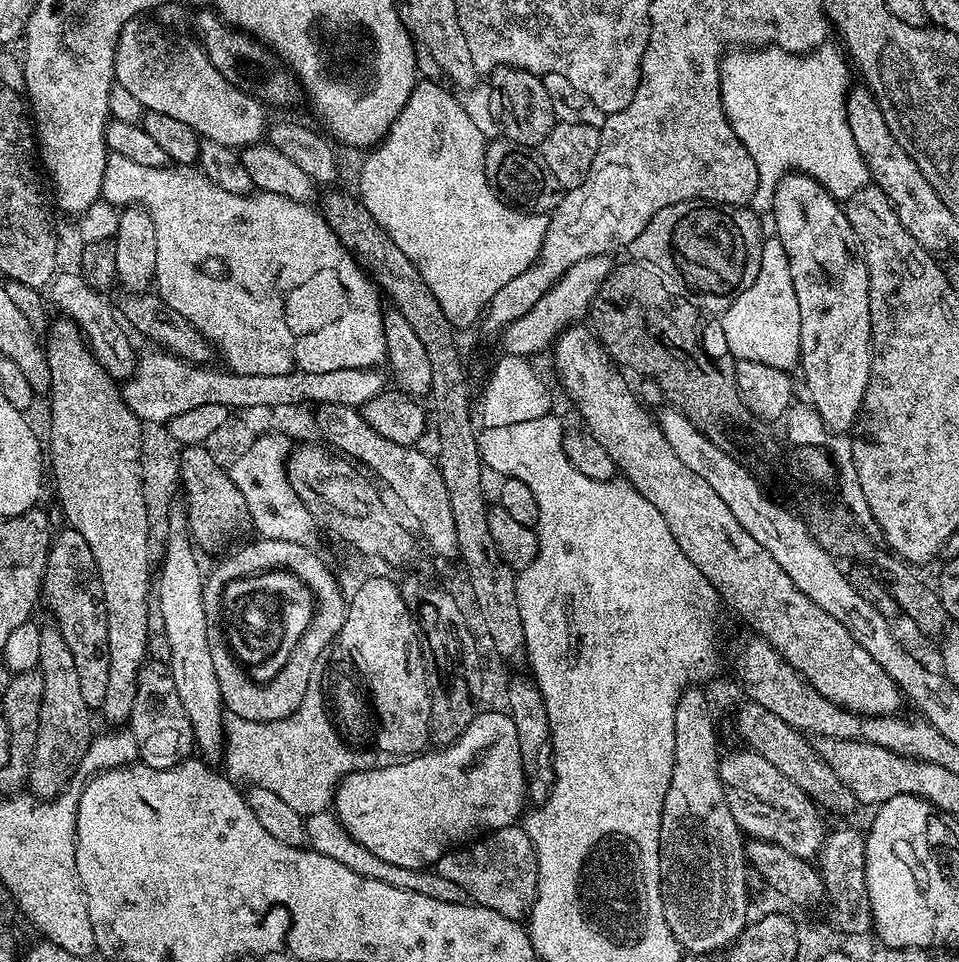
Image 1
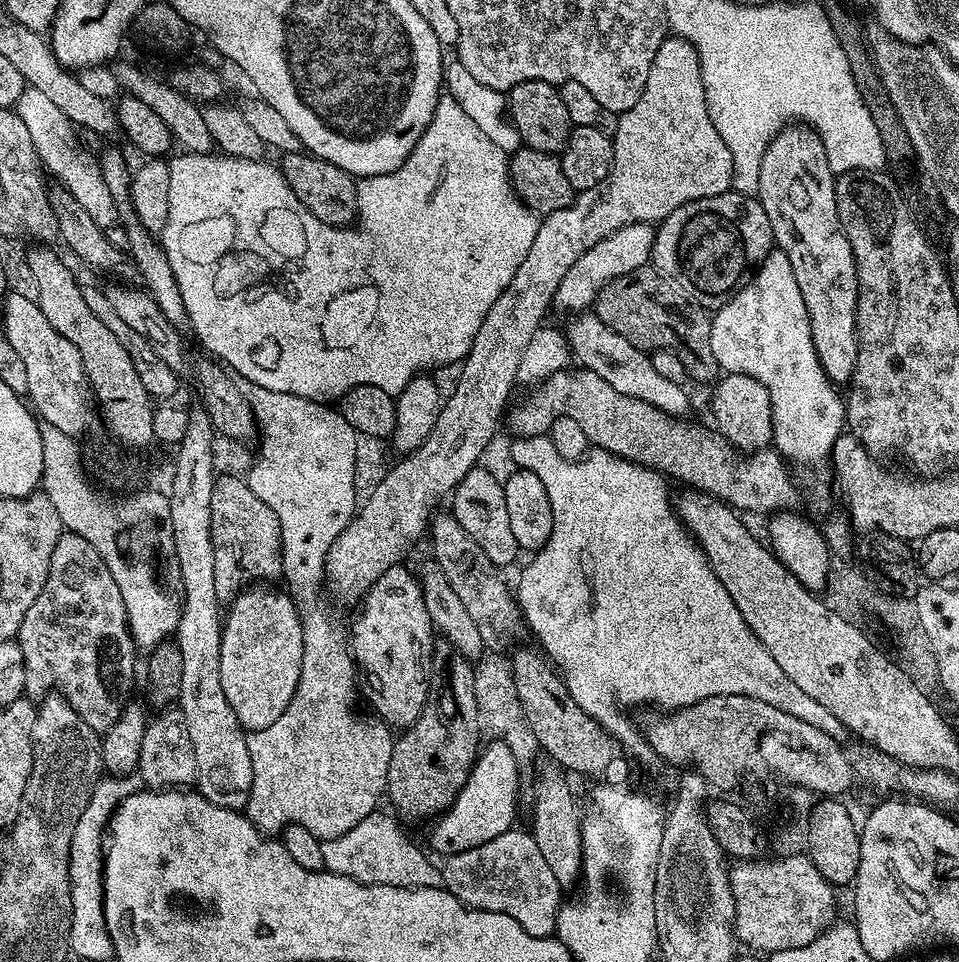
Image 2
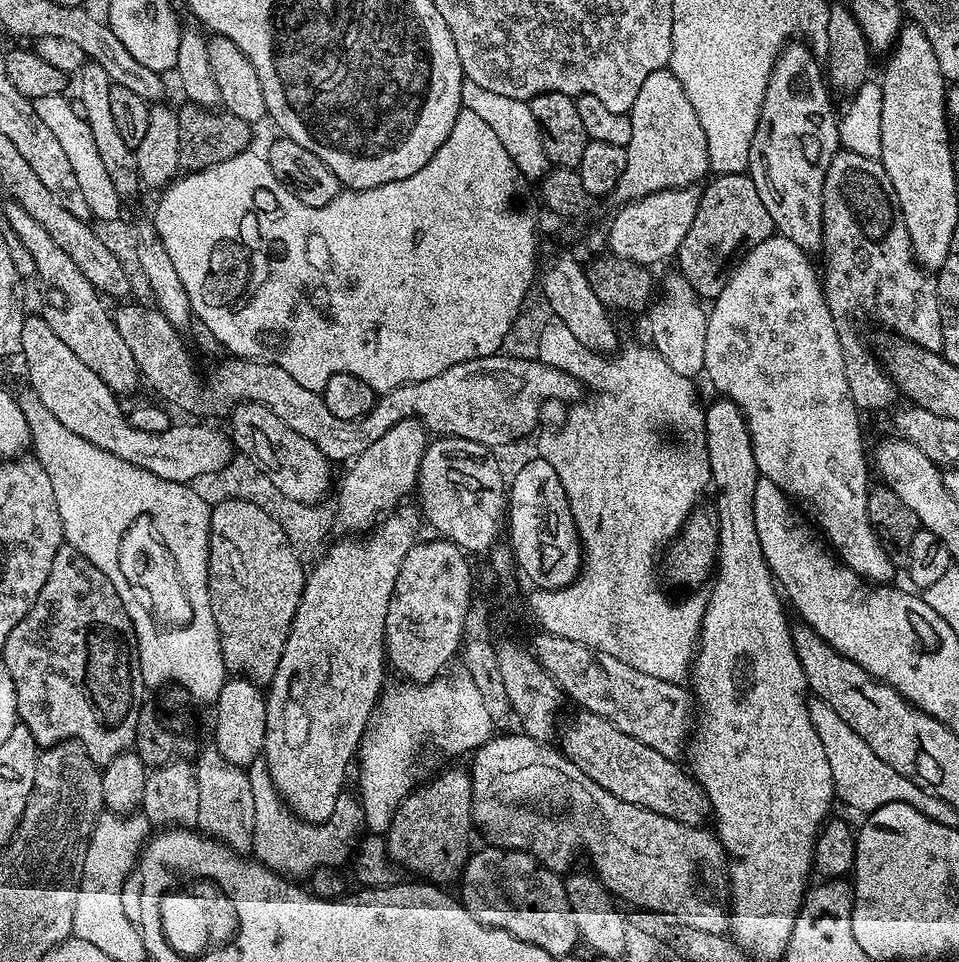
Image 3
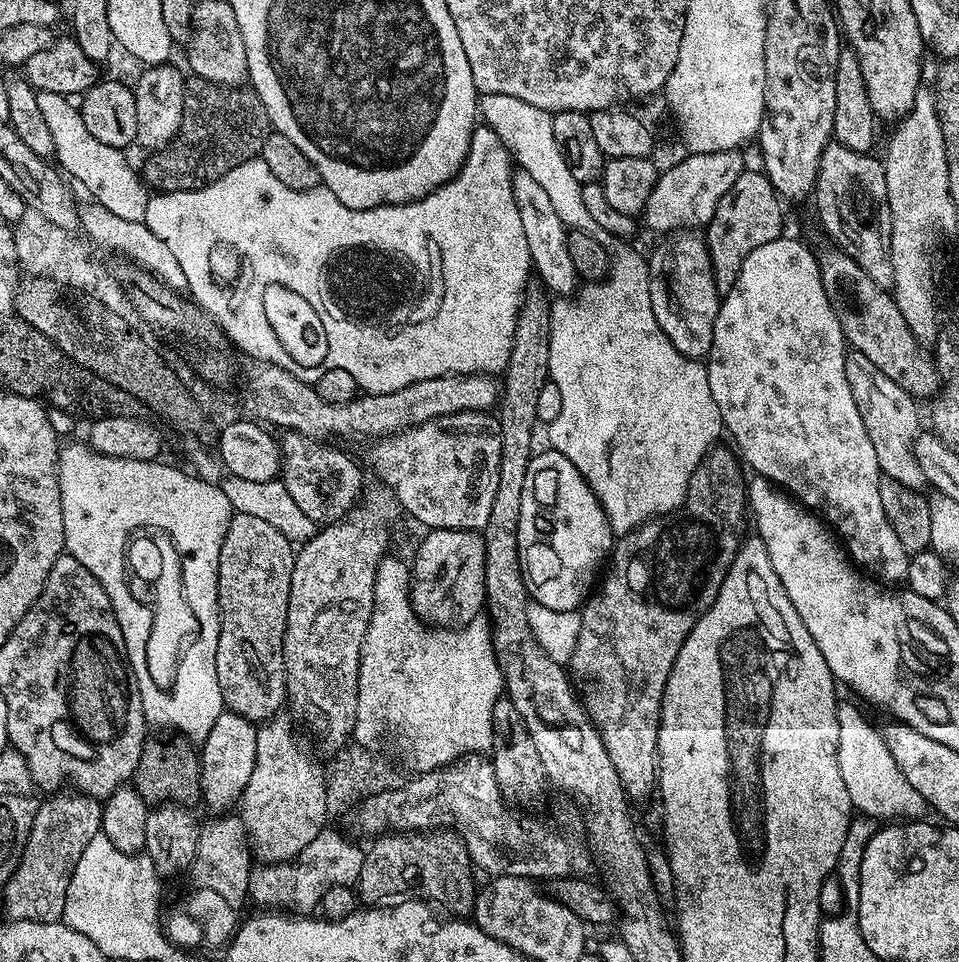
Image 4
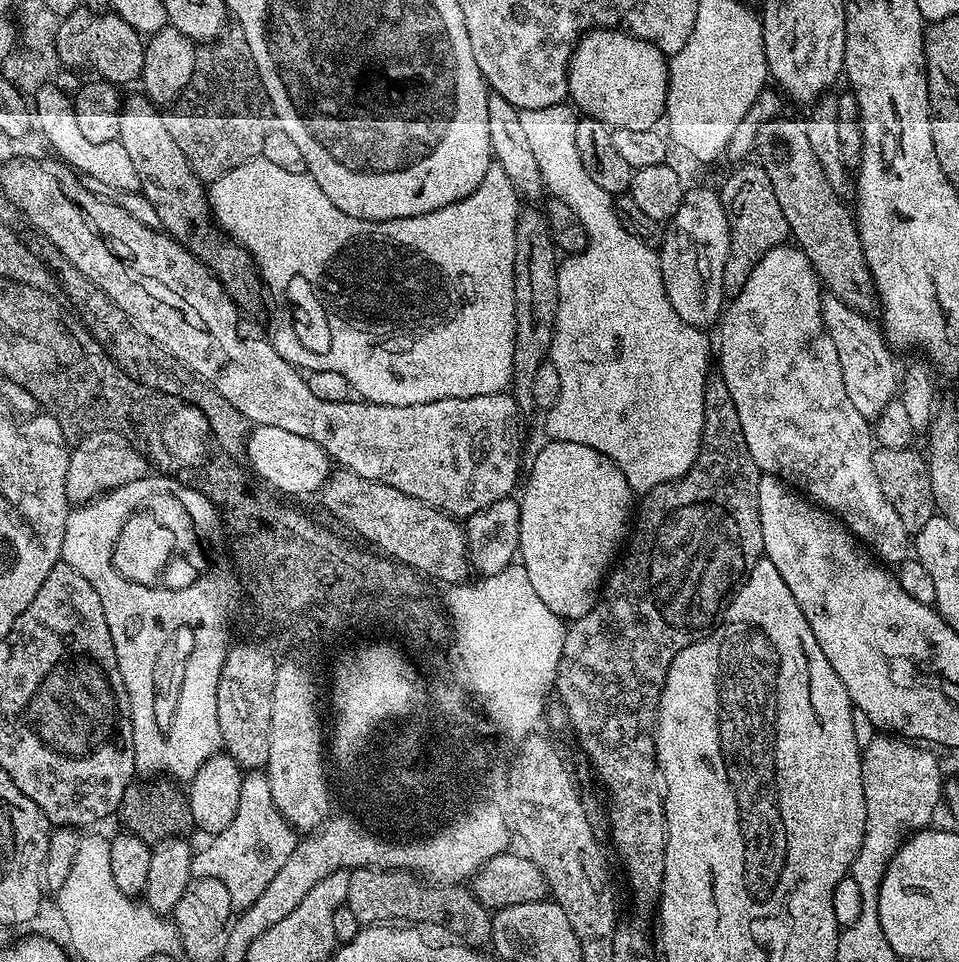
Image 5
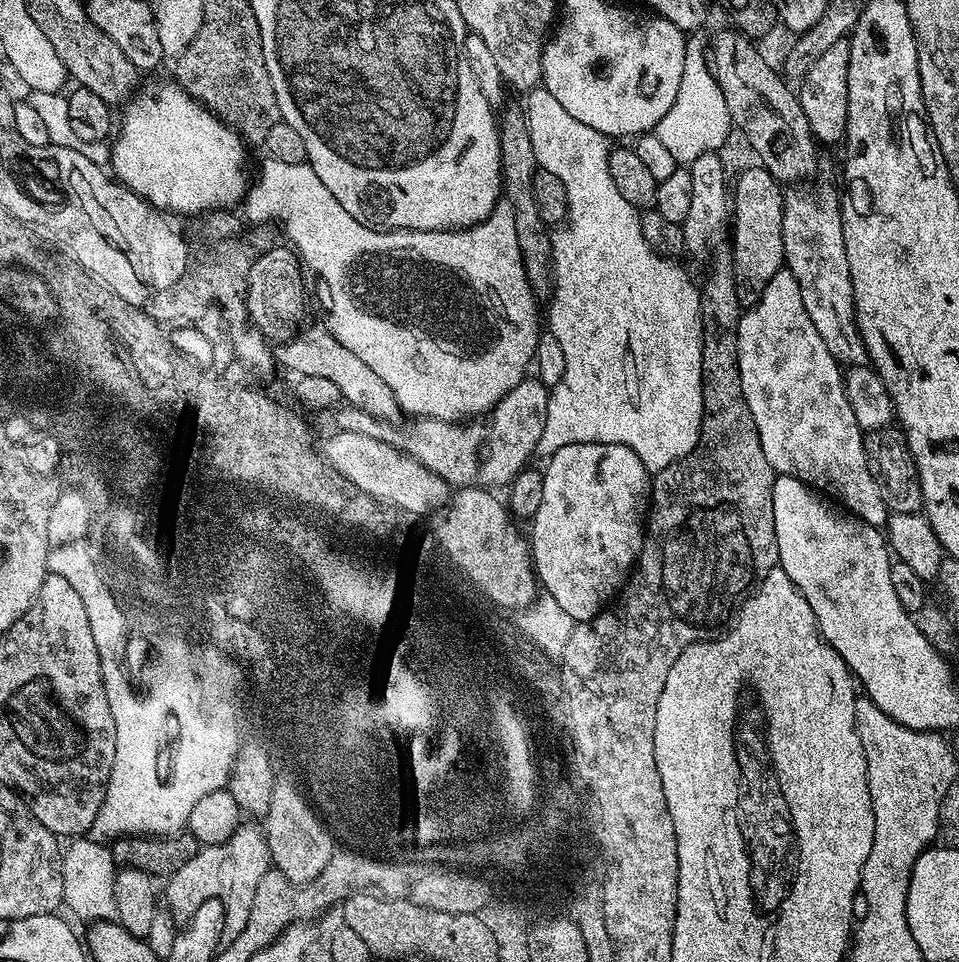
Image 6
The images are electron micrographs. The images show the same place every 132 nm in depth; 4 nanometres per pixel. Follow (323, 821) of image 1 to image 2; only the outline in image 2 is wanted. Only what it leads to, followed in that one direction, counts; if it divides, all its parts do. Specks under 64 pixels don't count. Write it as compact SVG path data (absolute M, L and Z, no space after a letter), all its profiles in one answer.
M373 814L362 818L358 826L346 830L346 834L335 838L325 839L322 843L322 858L324 868L332 872L335 876L345 876L351 880L358 881L359 884L389 884L399 888L438 888L444 883L444 874L439 867L436 868L424 857L424 852L420 848L415 848L410 841L404 837L402 829L396 825L397 817L380 816Z

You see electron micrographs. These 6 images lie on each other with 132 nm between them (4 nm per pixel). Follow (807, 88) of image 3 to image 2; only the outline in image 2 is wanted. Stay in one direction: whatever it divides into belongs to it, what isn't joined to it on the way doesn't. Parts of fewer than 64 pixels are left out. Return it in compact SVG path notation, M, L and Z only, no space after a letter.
M793 122L783 128L770 142L766 154L762 154L762 168L758 170L758 199L770 218L775 247L790 258L794 266L794 279L802 290L802 302L806 302L806 314L810 318L810 334L814 338L814 350L822 370L837 386L844 386L852 379L852 371L858 358L856 345L856 303L858 274L854 262L854 250L842 230L836 205L836 182L830 170L828 155L820 133L804 122Z

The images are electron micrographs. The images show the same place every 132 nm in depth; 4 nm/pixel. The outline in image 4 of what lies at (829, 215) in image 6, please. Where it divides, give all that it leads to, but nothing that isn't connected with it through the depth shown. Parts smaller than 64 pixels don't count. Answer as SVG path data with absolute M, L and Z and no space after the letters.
M855 350L846 355L846 382L850 382L850 394L854 394L854 406L858 406L858 414L862 414L862 426L866 426L866 434L870 434L874 454L878 454L881 473L906 488L923 489L926 481L922 466L918 466L912 449L912 443L922 431L917 401L909 392L902 390L898 382L886 378L886 374L882 374L882 370L866 358L866 354Z

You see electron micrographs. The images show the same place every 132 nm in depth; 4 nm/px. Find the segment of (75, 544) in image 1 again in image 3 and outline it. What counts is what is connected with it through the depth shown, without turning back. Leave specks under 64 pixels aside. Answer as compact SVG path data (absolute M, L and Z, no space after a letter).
M65 542L58 550L58 554L54 554L54 562L50 562L50 578L46 578L46 586L42 586L34 606L30 606L30 610L22 618L22 622L18 622L18 626L14 626L14 630L10 630L10 638L6 638L6 646L2 649L2 662L6 666L6 670L10 670L10 678L14 678L16 715L19 723L25 724L30 730L30 734L34 734L34 742L41 749L53 748L54 745L65 742L75 742L84 747L86 754L90 754L90 758L95 764L105 766L135 745L138 714L146 699L146 693L144 693L146 685L142 670L139 668L135 642L136 636L132 629L132 614L129 605L122 598L118 598L118 590L114 590L114 582L110 582L110 578L106 578L106 574L102 574L102 570L98 570L98 566L94 566L94 562L90 562L90 558L78 554L78 550L74 550L74 546Z

